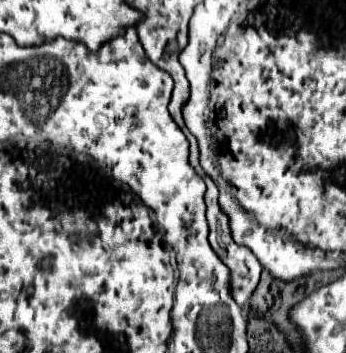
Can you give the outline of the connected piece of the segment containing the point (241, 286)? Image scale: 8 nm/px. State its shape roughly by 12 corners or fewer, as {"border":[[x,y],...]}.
{"border":[[206,182],[210,244],[232,272],[234,300],[244,306],[262,266],[250,248],[232,240],[218,188]]}

